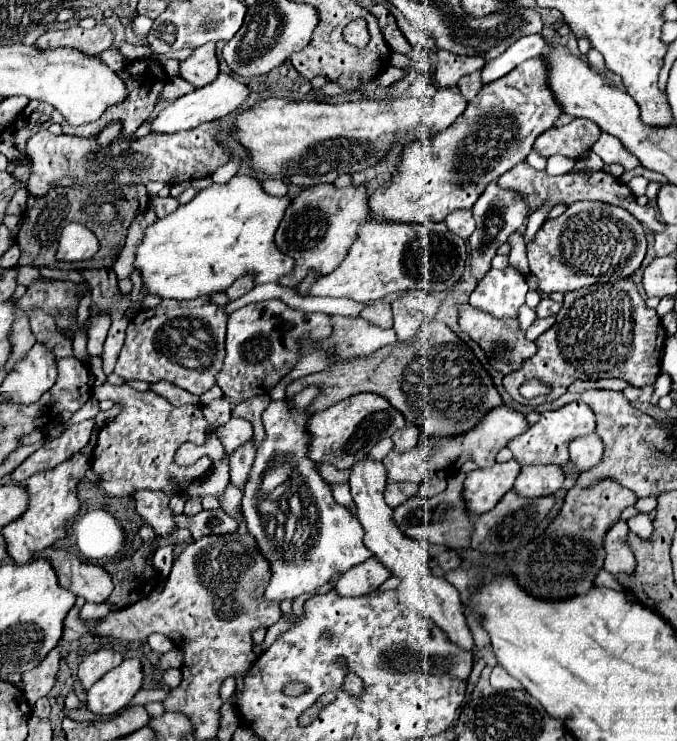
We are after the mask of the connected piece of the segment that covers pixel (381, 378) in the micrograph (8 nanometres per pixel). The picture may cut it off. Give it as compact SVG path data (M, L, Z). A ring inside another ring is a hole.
M437 320L431 326L423 326L411 342L395 342L371 356L293 380L287 386L287 396L297 394L309 384L319 384L321 388L319 398L309 408L313 414L359 392L375 392L387 398L407 422L413 422L429 438L427 448L435 448L439 440L473 430L487 412L503 404L489 372L481 366L473 350L447 324Z

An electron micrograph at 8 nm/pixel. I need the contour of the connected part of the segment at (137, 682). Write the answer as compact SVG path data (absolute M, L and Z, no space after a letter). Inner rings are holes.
M125 658L117 668L97 680L87 692L87 708L93 714L121 712L143 684L143 664L139 658Z

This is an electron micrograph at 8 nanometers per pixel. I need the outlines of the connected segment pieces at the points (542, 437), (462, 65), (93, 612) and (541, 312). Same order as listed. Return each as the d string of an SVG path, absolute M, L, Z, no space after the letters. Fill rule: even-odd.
M569 402L559 410L547 410L541 412L539 422L533 424L525 434L519 434L509 442L509 448L513 452L513 458L525 466L525 464L557 464L565 466L569 458L569 442L587 436L595 432L595 414L593 410L583 402Z
M439 50L439 64L435 70L435 82L441 88L455 86L461 76L477 72L485 66L481 56L457 56L447 50Z
M87 602L83 608L81 608L81 612L79 612L79 616L81 618L105 618L109 612L113 612L113 606L109 604L109 608L107 608L107 604L91 604L91 602Z
M543 294L543 300L541 300L541 304L537 306L537 318L553 316L553 314L557 314L557 312L559 312L559 308L561 308L561 304L553 302L549 296L545 296L545 294Z

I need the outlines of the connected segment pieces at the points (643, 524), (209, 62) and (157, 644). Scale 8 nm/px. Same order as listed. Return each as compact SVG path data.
M637 514L637 516L629 518L627 524L629 524L631 532L637 532L641 538L649 538L651 536L653 526L651 526L651 518L647 514Z
M215 42L203 44L193 50L193 54L181 62L181 78L191 82L195 88L209 84L219 74L219 60L215 54Z
M151 634L151 636L147 638L147 642L149 642L149 646L151 646L155 652L159 652L159 654L165 654L165 652L169 652L169 650L175 650L175 644L173 644L167 636L163 636L163 634Z

